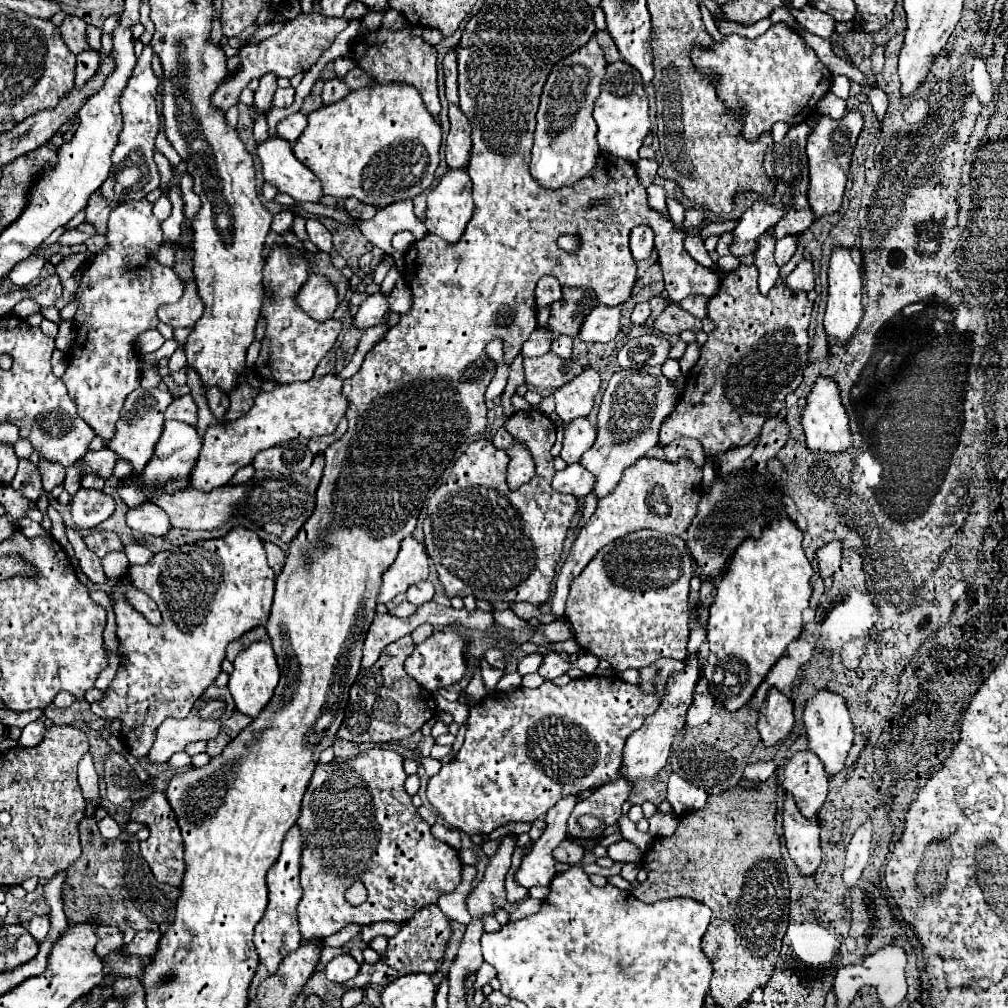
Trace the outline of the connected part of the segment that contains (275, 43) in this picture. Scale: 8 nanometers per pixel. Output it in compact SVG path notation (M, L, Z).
M301 13L299 17L287 21L287 25L273 37L253 43L253 45L245 45L239 53L241 57L241 67L243 71L237 73L231 81L223 83L223 87L217 89L217 95L213 95L213 105L221 107L221 109L229 109L237 103L239 93L249 85L249 81L259 79L267 73L275 73L277 77L287 77L291 79L297 73L305 73L307 69L311 69L317 59L323 55L325 49L331 47L331 43L335 41L337 33L343 31L348 26L348 20L344 17L325 17L321 13Z

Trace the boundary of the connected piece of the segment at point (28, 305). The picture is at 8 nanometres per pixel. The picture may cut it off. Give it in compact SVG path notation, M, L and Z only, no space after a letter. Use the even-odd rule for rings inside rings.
M23 299L23 301L19 301L19 303L13 307L13 313L15 313L17 317L25 319L25 317L29 317L29 315L33 315L33 313L39 313L39 305L33 303L33 301L29 301L29 299Z

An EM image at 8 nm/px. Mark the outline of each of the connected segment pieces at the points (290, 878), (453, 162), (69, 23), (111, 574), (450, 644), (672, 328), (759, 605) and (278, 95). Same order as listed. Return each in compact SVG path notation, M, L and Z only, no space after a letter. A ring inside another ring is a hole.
M293 825L283 841L281 857L277 865L267 873L267 889L269 889L269 905L265 909L263 919L255 927L255 947L259 953L259 961L267 967L269 975L277 971L281 961L293 953L301 945L301 933L297 929L297 901L301 899L301 885L299 885L299 871L301 871L301 851L303 851L303 837L299 825Z
M449 105L451 129L445 141L445 161L449 169L467 169L471 151L471 125L459 105Z
M67 17L59 29L61 29L63 41L67 43L67 47L73 53L81 53L85 49L91 49L91 45L87 43L87 35L85 35L87 23L83 19L79 19L79 17Z
M123 551L121 553L109 553L109 555L105 555L101 563L103 563L105 577L109 577L109 579L115 579L115 577L123 575L125 569L129 567L129 561L127 561L127 557L125 557Z
M437 629L431 637L427 637L423 643L415 645L415 651L405 661L405 671L427 691L437 691L449 685L455 685L463 679L467 671L467 657L465 657L467 639L455 633L453 629Z
M671 303L655 321L653 327L663 335L679 335L681 331L701 331L701 319L695 319L687 311L683 311L677 303Z
M783 517L781 521L773 521L769 529L757 541L743 541L733 561L729 563L729 573L717 585L717 597L709 609L707 621L707 643L709 657L705 667L705 679L709 681L709 693L721 707L727 711L741 709L749 697L757 691L769 669L775 661L785 653L787 645L797 639L803 631L803 611L809 607L809 597L813 593L811 587L813 567L803 551L803 531L797 525Z
M293 87L277 89L275 91L275 99L273 99L273 107L291 107L293 97L295 97L295 89Z

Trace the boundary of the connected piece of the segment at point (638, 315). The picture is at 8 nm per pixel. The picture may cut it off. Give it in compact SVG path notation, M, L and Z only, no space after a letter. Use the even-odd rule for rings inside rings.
M639 303L639 305L633 309L633 313L631 313L631 321L633 321L635 325L643 325L643 323L649 319L649 315L651 315L649 303Z

